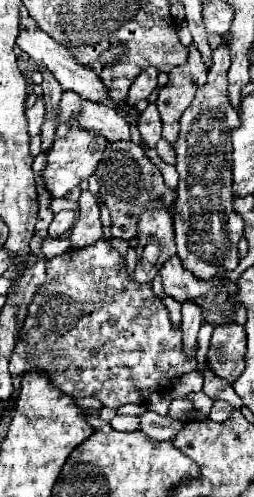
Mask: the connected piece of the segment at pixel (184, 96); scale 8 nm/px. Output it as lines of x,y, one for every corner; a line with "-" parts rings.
190,45
190,55
186,65
176,67
170,73
170,83
160,89
158,95
158,109
162,115
164,131
162,137
172,145
180,131
180,115
192,103
196,89
206,83
208,69
194,45

